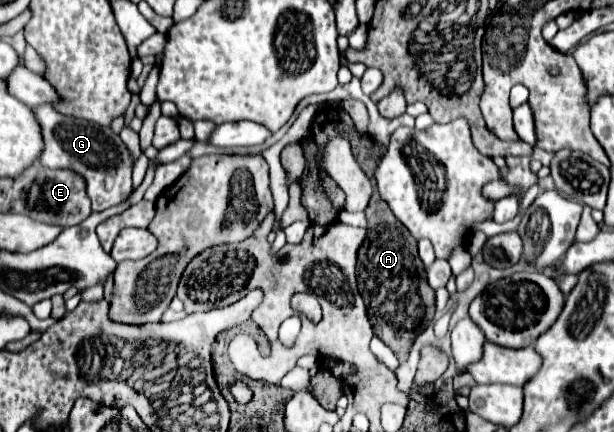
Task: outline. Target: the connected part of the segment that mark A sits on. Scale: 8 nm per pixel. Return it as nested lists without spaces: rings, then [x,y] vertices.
[[[372,198],[370,206],[374,208],[368,212],[368,234],[358,250],[356,262],[358,292],[364,298],[376,336],[396,352],[398,360],[406,360],[416,334],[420,334],[434,316],[434,290],[426,282],[424,264],[412,234],[388,212],[388,206],[380,198]]]

